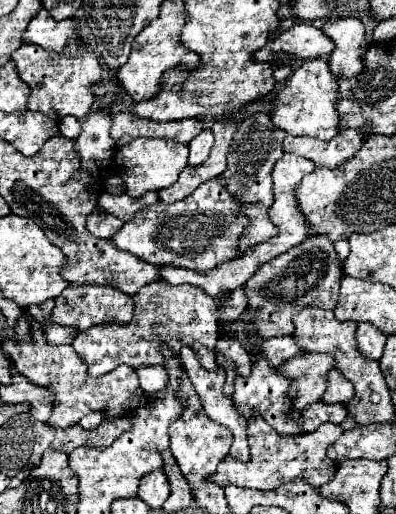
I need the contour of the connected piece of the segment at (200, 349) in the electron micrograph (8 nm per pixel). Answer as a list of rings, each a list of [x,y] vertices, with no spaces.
[[[192,345],[192,349],[194,349],[194,353],[198,355],[198,361],[200,361],[200,365],[204,367],[204,369],[216,369],[218,365],[216,365],[216,357],[214,357],[214,349],[208,349],[208,347],[204,347],[204,345]]]

